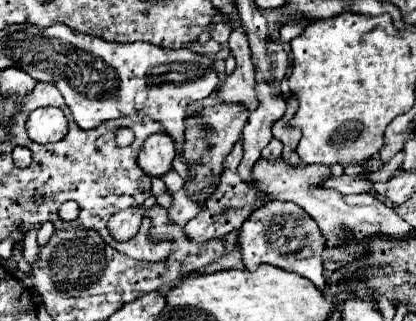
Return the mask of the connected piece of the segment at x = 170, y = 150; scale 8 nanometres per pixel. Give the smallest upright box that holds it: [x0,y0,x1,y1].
[139,134,175,178]

